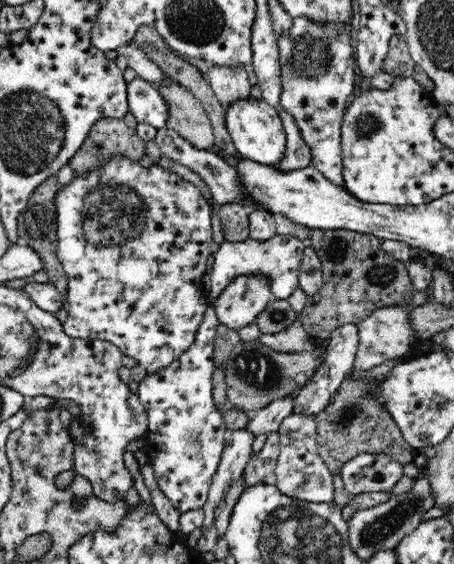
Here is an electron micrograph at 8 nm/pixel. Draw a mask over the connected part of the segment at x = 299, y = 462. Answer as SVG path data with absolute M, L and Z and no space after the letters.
M292 413L277 429L280 447L275 469L275 486L286 496L310 503L326 503L334 499L332 472L319 456L316 415Z

